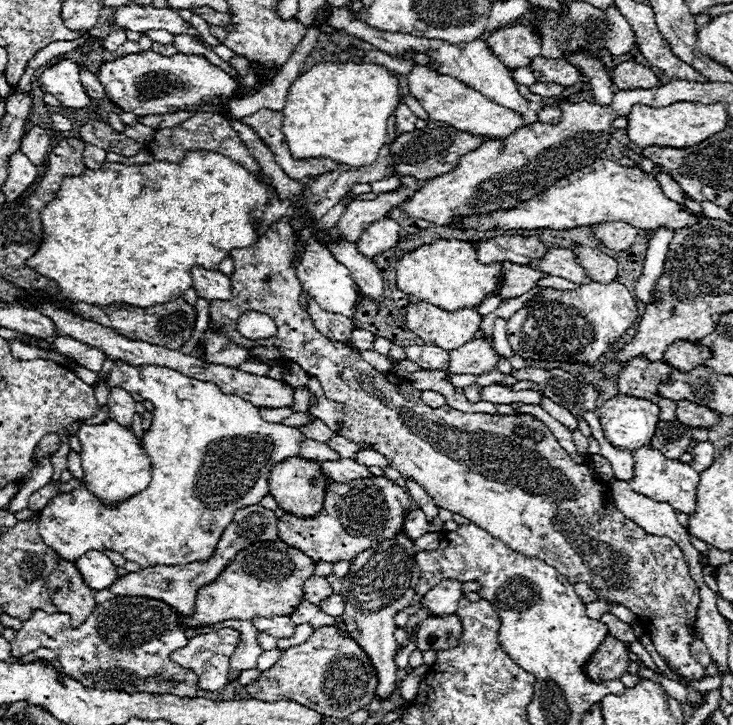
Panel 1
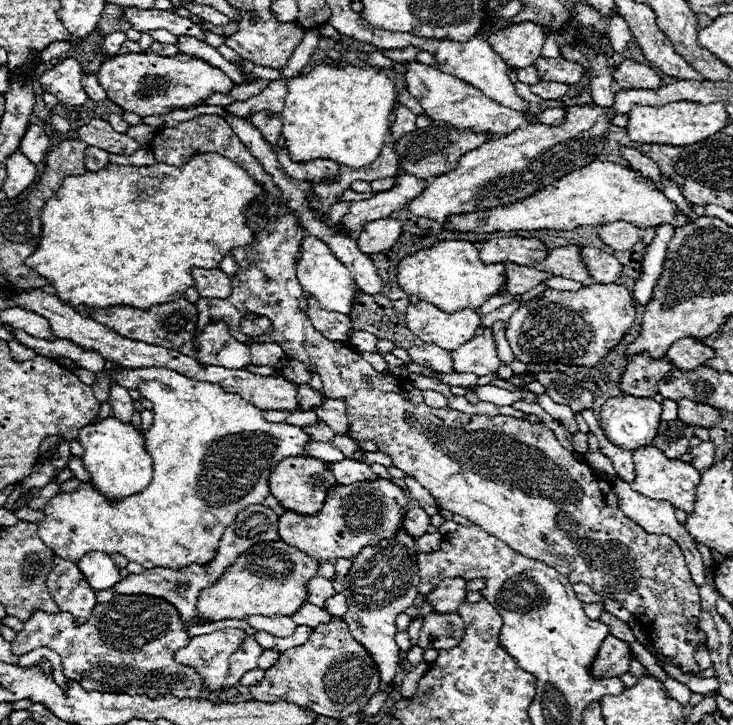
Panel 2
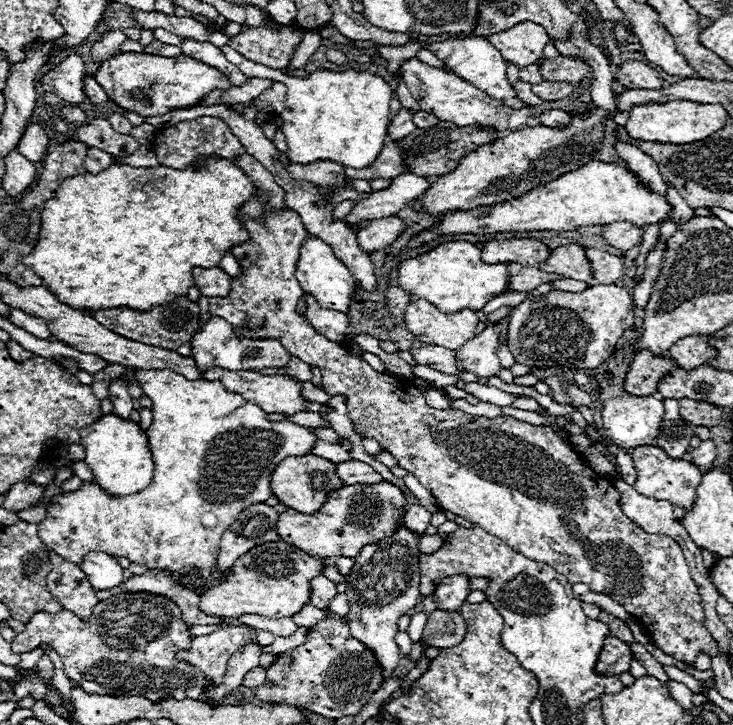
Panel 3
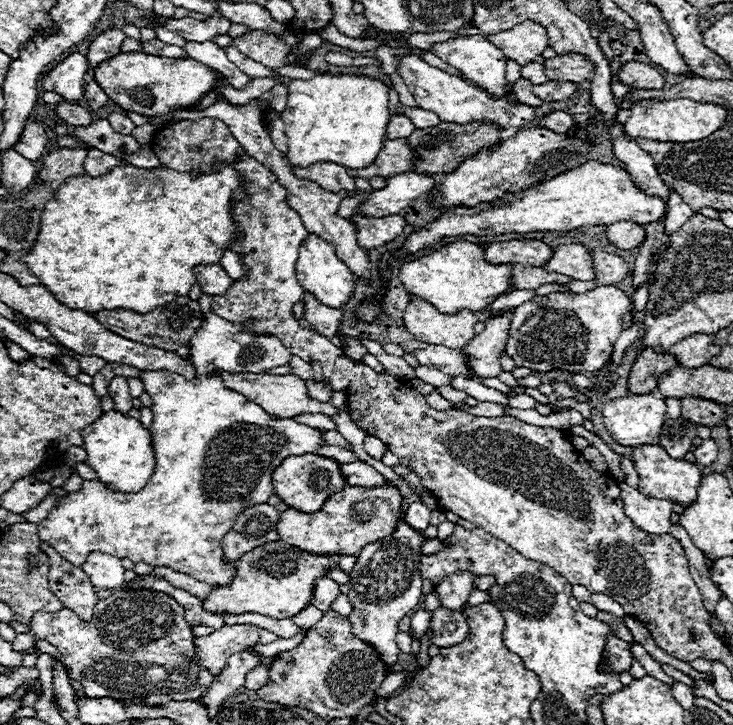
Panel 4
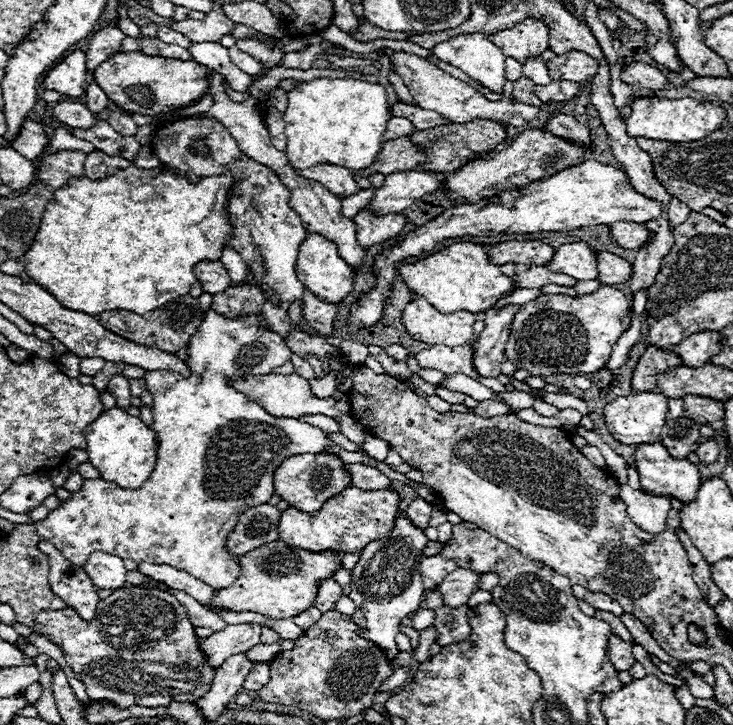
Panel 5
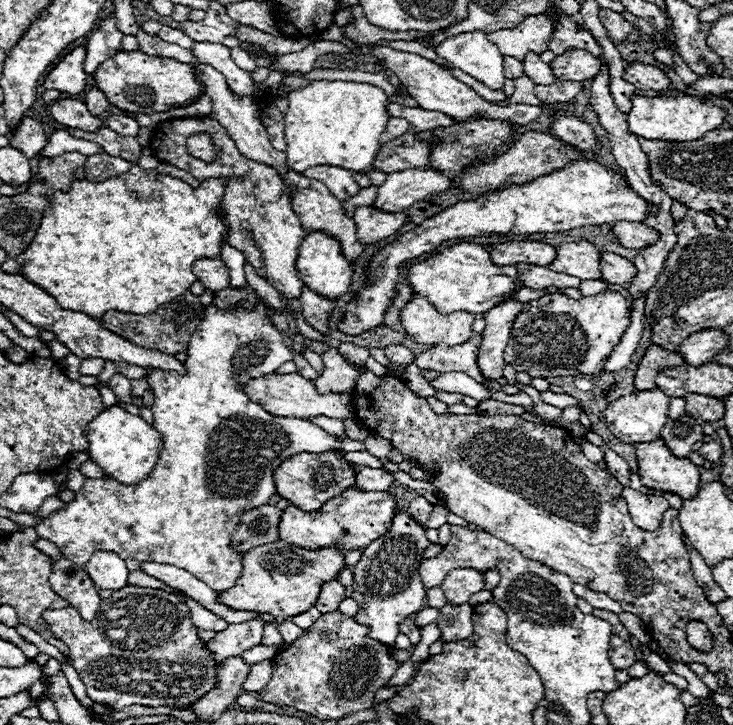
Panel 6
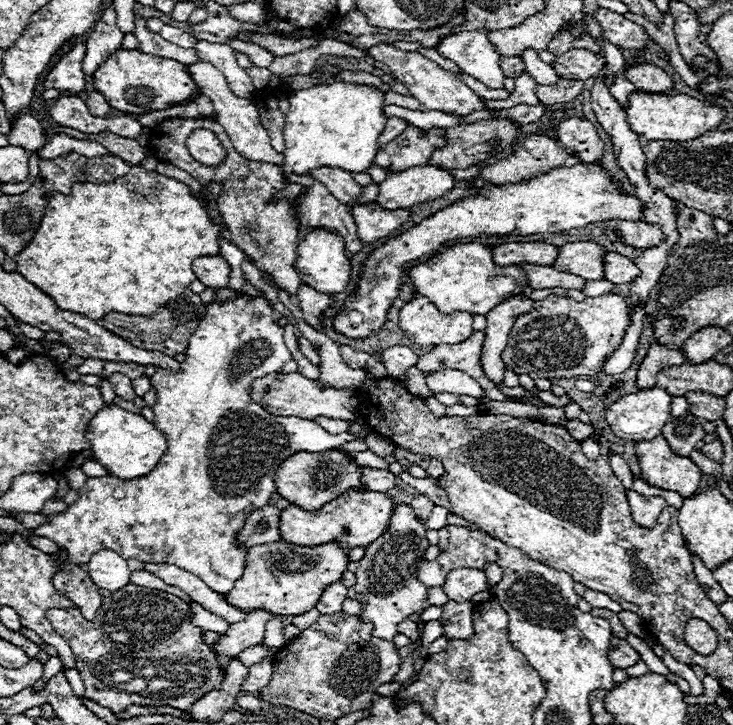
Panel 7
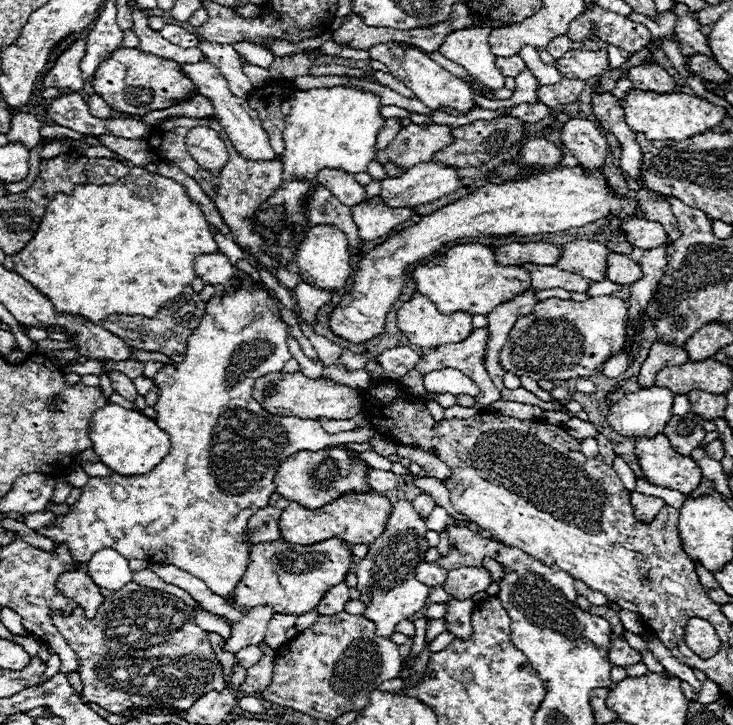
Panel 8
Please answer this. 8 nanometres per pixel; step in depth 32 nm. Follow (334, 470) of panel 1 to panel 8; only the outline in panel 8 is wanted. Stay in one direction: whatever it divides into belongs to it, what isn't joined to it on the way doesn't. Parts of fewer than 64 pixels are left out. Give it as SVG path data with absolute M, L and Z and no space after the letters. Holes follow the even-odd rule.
M368 470L366 474L366 482L370 484L372 490L378 490L378 492L388 492L388 490L394 490L398 486L398 476L394 472L384 472L384 470Z

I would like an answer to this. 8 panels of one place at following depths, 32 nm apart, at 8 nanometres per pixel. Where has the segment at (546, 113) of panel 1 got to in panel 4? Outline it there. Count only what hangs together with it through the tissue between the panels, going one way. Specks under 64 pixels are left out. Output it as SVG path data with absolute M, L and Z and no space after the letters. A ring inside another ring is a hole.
M554 110L542 118L542 126L558 132L570 132L574 126L574 118L562 110Z

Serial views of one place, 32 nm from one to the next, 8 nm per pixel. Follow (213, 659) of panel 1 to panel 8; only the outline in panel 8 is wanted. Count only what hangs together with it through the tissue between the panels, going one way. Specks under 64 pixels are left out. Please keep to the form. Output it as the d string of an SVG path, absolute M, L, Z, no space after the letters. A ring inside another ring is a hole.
M258 606L252 608L240 622L232 624L232 636L224 640L224 650L226 652L240 652L242 648L250 646L250 644L260 644L264 640L264 632L266 632L266 624L272 618L272 610L268 606Z

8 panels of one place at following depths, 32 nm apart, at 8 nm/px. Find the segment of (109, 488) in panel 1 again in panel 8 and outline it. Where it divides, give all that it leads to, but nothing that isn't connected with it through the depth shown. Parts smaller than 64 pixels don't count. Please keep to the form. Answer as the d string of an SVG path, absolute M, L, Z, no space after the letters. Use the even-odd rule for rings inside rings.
M106 404L102 410L94 412L88 426L88 438L92 440L92 450L98 454L100 462L120 476L138 476L154 470L170 450L168 434L160 430L154 420L118 404Z

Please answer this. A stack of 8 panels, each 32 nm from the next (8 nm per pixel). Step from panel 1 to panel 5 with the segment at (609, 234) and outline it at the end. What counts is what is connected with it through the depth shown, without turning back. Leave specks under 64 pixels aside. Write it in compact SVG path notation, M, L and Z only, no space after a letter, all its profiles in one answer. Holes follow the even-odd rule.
M616 222L610 226L610 238L626 250L638 250L642 248L642 242L648 242L650 232L646 230L644 224L636 224L636 222Z

